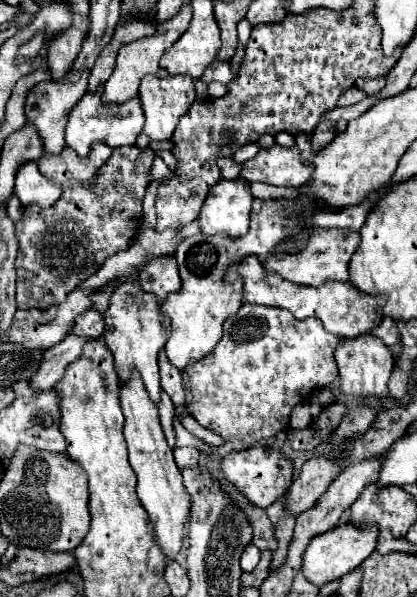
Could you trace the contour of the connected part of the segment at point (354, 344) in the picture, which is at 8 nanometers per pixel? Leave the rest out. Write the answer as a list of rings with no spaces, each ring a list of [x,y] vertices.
[[[362,334],[360,338],[352,338],[352,340],[344,338],[340,340],[334,358],[340,370],[342,392],[352,396],[386,396],[386,384],[394,368],[394,356],[380,338],[372,334]]]

